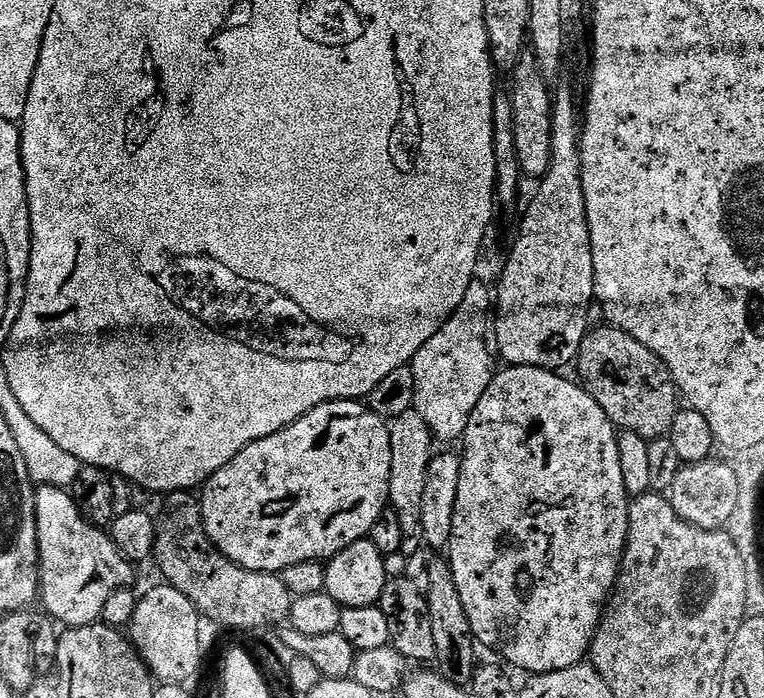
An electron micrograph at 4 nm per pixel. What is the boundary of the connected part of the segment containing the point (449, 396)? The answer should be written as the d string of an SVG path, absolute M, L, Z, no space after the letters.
M468 282L463 285L462 291L455 297L454 307L444 317L444 332L436 336L436 340L428 340L424 344L424 352L416 356L416 391L410 395L414 410L423 420L423 427L436 436L459 437L468 423L468 416L472 407L480 400L480 396L488 388L490 373L493 371L492 358L489 341L486 338L486 318L484 322L484 311L490 308L490 288L484 284L472 284Z

